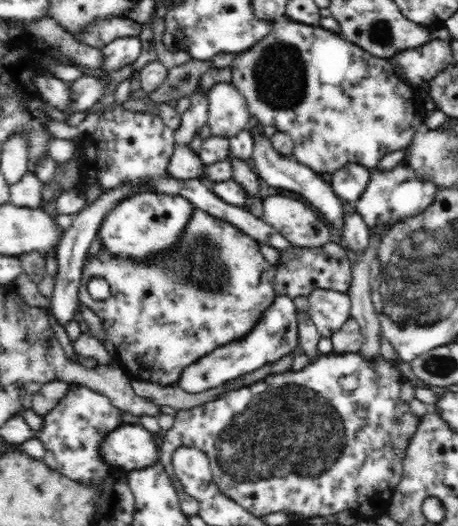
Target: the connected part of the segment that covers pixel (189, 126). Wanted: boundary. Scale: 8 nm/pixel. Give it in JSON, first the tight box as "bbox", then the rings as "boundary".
{"bbox":[174,90,208,147],"boundary":[[[196,90],[189,96],[190,107],[181,114],[180,127],[174,131],[174,143],[176,147],[190,144],[192,136],[207,123],[208,98],[207,94]]]}

